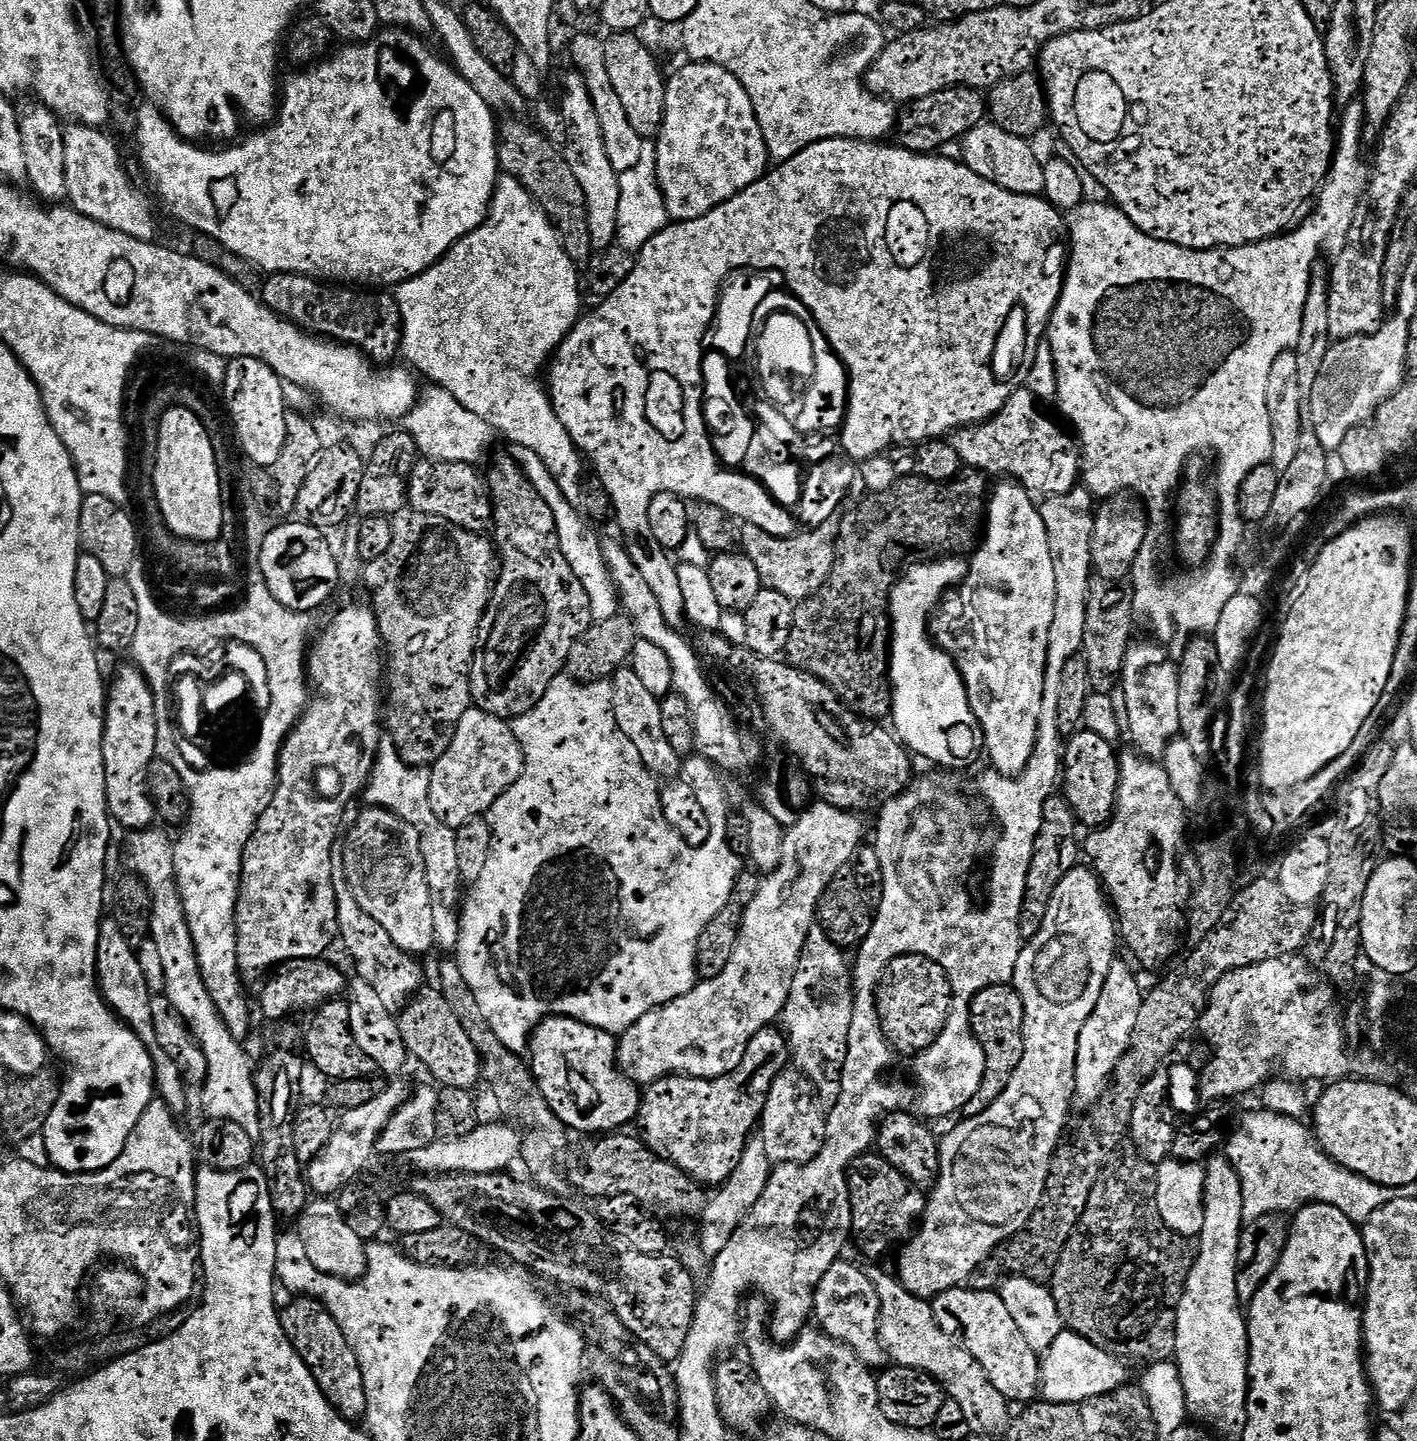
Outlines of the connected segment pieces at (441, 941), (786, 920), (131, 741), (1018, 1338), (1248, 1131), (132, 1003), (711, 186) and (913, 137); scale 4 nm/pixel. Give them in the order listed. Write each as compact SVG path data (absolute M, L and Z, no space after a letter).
M383 737L380 743L380 752L377 756L377 761L372 769L372 777L368 781L368 787L364 789L362 796L363 799L368 799L367 803L373 808L385 808L387 812L393 812L398 818L402 818L406 822L410 822L419 831L419 840L422 842L422 854L423 860L426 862L427 868L427 884L430 886L430 896L431 896L431 910L433 911L434 917L434 932L436 938L437 947L442 950L448 950L448 952L455 951L457 944L460 941L460 914L462 911L462 903L464 897L464 883L461 878L461 870L458 863L458 844L457 844L457 831L453 828L446 826L444 822L436 814L434 814L433 806L430 804L430 782L432 781L431 773L427 769L412 768L401 758L400 752L397 751L395 744L393 743L391 737Z
M819 802L814 808L810 809L800 821L797 822L793 828L787 829L784 837L784 861L780 863L780 867L775 872L767 877L768 880L756 892L756 897L748 904L748 909L743 909L742 923L740 926L740 937L736 943L734 954L730 958L730 962L726 966L726 970L722 970L720 976L715 976L712 980L704 980L697 983L692 992L681 1000L676 1000L672 1004L665 1005L651 1012L648 1016L643 1016L633 1028L628 1029L623 1033L618 1040L618 1063L624 1073L630 1079L635 1080L637 1085L647 1086L655 1084L658 1080L665 1080L667 1076L693 1076L695 1080L717 1080L720 1076L729 1076L731 1072L735 1072L744 1060L744 1053L749 1044L753 1043L756 1035L769 1026L775 1025L781 1019L784 1007L788 1001L788 995L792 989L792 979L796 973L796 967L800 961L800 955L804 949L804 943L808 937L808 931L817 923L818 909L820 906L820 899L824 891L830 886L830 882L835 876L841 875L845 871L844 868L853 863L854 857L862 847L860 839L864 836L864 824L859 820L859 815L856 812L844 812L840 808L835 808L833 804L827 802Z
M139 668L118 669L106 688L102 758L106 766L108 815L124 830L151 828L157 819L156 804L148 790L148 771L157 759L157 738L158 718L152 687Z
M968 1286L952 1288L931 1301L932 1312L936 1315L936 1324L947 1336L958 1338L959 1343L963 1344L964 1349L986 1370L986 1374L990 1378L992 1385L1008 1401L1035 1401L1040 1392L1041 1357L1032 1349L1030 1342L1026 1342L1022 1330L1018 1330L1018 1322L1014 1322L1014 1318L1010 1318L1010 1310L1006 1310L1006 1302L1003 1298L995 1291L971 1292L970 1289L971 1287Z
M1257 1111L1241 1118L1226 1152L1242 1186L1245 1221L1283 1213L1291 1200L1300 1200L1329 1204L1354 1222L1367 1222L1381 1206L1397 1199L1397 1189L1384 1188L1335 1164L1324 1153L1309 1125L1307 1128L1304 1122L1282 1113Z
M108 918L101 923L100 926L100 942L98 944L98 958L96 959L96 978L98 981L98 987L100 990L101 996L104 997L105 1000L108 1002L108 1007L112 1009L113 1012L116 1013L117 1016L120 1017L121 1020L124 1021L125 1024L128 1025L129 1028L132 1029L132 1031L136 1032L138 1034L138 1038L141 1040L141 1042L147 1046L148 1049L152 1049L152 1040L158 1040L157 1038L152 1038L152 1035L154 1035L154 1019L153 1015L151 1014L151 1000L154 997L153 992L150 990L150 986L146 984L146 977L144 974L142 974L142 965L139 961L139 958L137 956L137 949L132 948L130 946L130 942L126 942L126 938L122 938L122 930L118 930L118 922L114 918Z
M688 62L685 65L685 68L680 68L673 76L671 74L667 77L665 116L661 123L660 133L654 140L657 180L660 183L661 192L665 198L665 206L668 210L669 217L676 222L702 218L710 210L717 208L719 204L726 203L730 198L737 196L739 192L745 192L750 186L754 186L754 182L762 179L770 168L770 157L768 147L766 146L766 138L762 134L762 126L758 126L758 118L754 114L754 102L750 102L750 94L746 94L746 86L742 86L742 82L738 82L738 78L734 78L734 74L730 74L730 70L726 70L717 64Z
M957 86L945 92L918 98L899 113L894 136L899 147L911 152L936 154L947 144L963 141L966 133L985 123L988 116L988 102L985 93L978 88Z

